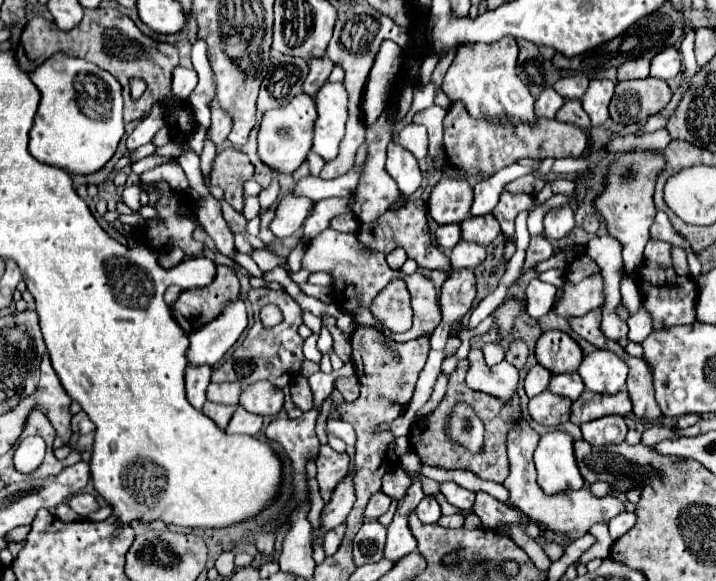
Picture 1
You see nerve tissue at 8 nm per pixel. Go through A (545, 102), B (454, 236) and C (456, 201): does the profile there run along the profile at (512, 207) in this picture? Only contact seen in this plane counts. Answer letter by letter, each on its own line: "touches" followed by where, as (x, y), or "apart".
A: apart
B: apart
C: apart

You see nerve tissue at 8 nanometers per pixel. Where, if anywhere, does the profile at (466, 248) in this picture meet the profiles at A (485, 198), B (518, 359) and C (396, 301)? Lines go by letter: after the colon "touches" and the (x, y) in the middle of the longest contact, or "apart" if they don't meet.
A: apart
B: apart
C: apart

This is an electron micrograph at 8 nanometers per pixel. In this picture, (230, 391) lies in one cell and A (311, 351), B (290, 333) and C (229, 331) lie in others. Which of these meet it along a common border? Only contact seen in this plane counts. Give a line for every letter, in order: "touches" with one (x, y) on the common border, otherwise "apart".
A: apart
B: touches (228, 381)
C: apart

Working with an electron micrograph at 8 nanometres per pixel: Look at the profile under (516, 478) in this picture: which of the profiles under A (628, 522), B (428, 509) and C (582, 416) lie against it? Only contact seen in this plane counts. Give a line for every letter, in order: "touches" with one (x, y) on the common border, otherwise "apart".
A: touches (615, 515)
B: apart
C: apart

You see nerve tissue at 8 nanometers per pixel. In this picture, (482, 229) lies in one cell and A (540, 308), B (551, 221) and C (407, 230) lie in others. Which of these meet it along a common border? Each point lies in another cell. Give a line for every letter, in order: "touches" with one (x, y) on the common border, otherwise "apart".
A: apart
B: apart
C: apart

